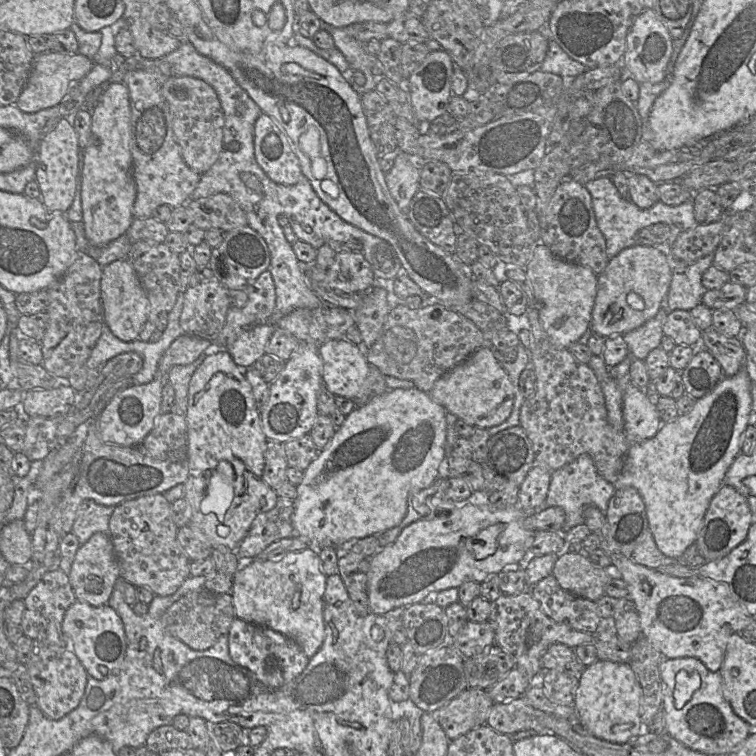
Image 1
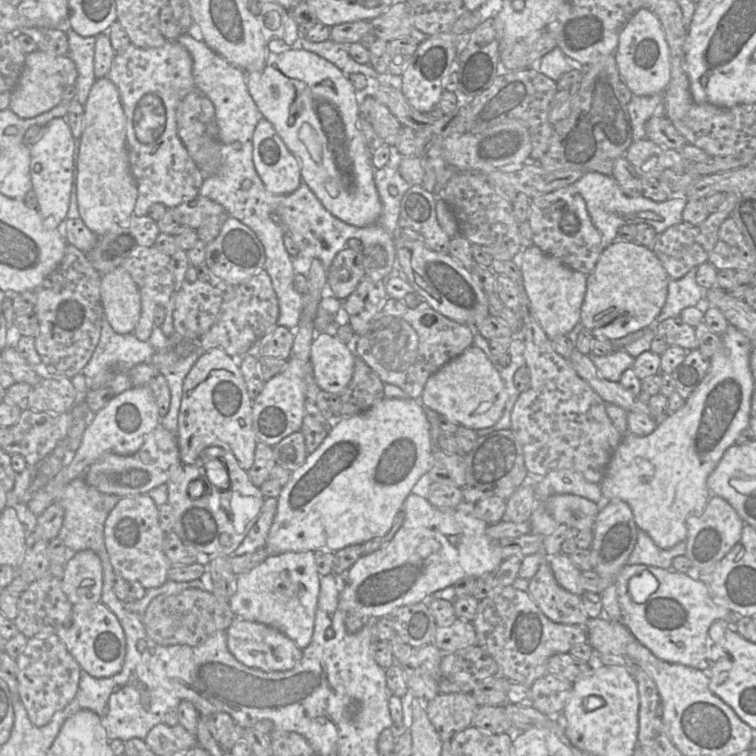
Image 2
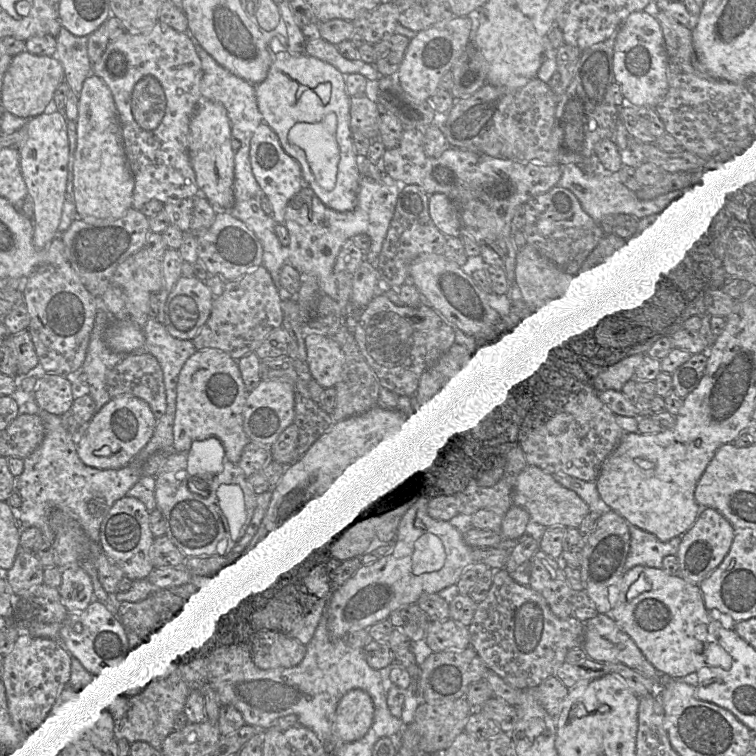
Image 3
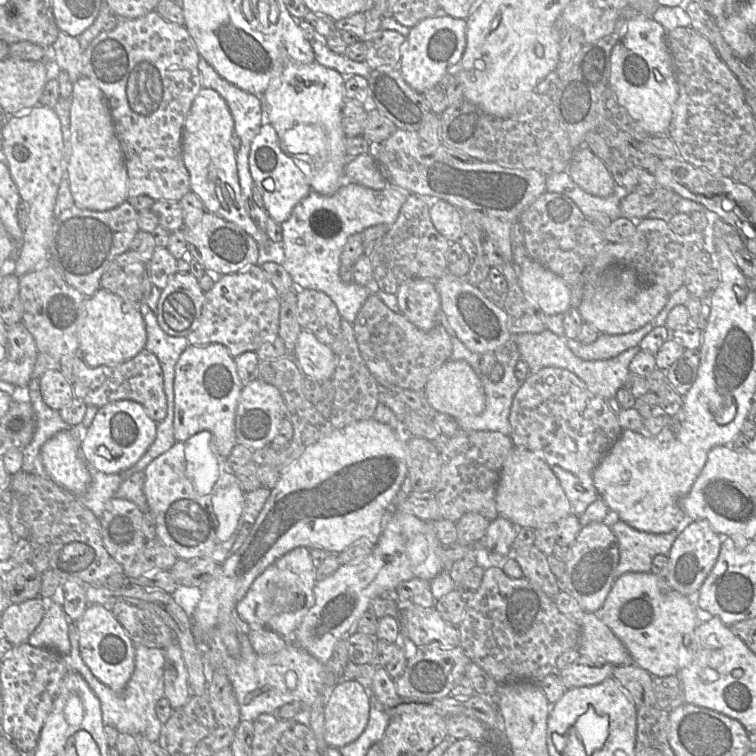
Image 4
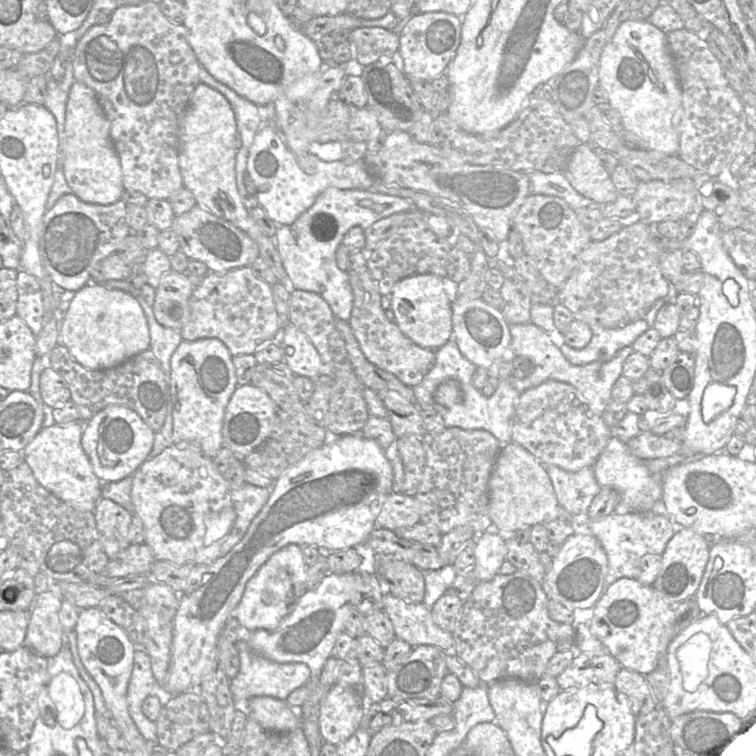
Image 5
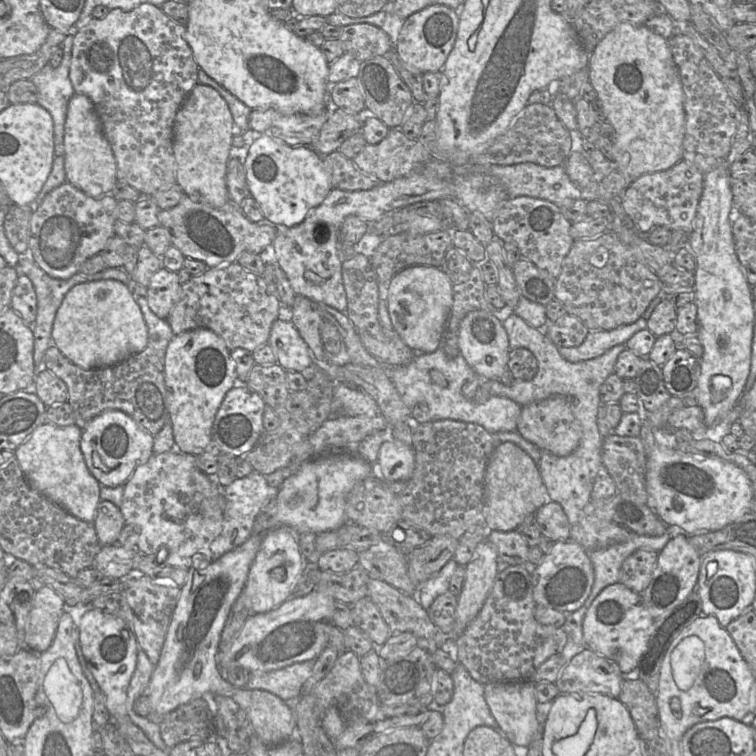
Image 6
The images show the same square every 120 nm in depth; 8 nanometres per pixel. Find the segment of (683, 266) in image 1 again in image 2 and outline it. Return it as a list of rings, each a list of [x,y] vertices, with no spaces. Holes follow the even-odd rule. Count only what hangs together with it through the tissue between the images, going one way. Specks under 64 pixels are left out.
[[[694,267],[680,279],[669,279],[665,304],[654,320],[655,330],[659,323],[665,319],[679,316],[685,308],[705,306],[707,289],[698,285],[697,270],[698,267]]]

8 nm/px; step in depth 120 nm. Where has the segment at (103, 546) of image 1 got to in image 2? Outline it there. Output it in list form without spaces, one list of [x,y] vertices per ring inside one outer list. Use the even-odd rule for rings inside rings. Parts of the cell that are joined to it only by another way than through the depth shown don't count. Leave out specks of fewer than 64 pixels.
[[[90,550],[72,552],[64,564],[62,590],[72,605],[94,606],[101,602],[103,569],[98,555]]]

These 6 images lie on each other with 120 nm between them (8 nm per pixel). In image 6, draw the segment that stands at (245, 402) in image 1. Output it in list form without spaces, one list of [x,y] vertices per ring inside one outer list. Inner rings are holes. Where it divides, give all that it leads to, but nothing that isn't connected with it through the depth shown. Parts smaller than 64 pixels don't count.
[[[195,328],[176,334],[169,342],[164,378],[177,451],[200,455],[211,445],[217,411],[238,378],[230,351],[224,340],[207,328]]]

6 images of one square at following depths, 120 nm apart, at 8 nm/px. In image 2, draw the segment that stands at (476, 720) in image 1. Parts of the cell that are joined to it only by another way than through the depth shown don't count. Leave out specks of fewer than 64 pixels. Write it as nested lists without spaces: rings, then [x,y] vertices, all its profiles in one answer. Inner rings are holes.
[[[472,693],[438,694],[426,703],[428,718],[443,743],[470,727],[479,707]]]

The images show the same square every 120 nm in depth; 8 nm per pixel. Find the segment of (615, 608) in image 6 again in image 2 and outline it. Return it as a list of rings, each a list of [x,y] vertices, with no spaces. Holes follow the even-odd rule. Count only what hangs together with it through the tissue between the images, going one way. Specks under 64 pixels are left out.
[[[627,564],[619,572],[615,584],[622,623],[642,645],[665,662],[682,664],[701,671],[710,669],[715,663],[711,660],[711,648],[715,642],[709,636],[709,629],[718,620],[726,621],[731,611],[713,599],[708,587],[702,581],[672,569],[645,564]]]

